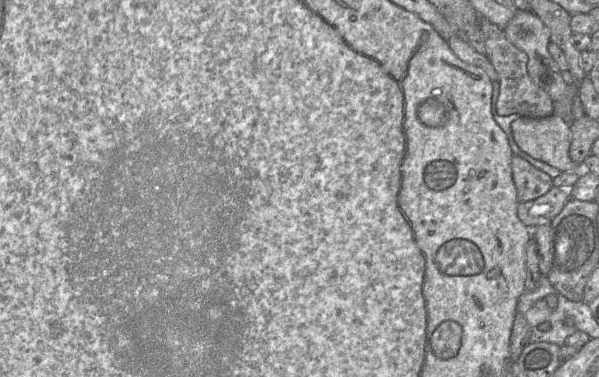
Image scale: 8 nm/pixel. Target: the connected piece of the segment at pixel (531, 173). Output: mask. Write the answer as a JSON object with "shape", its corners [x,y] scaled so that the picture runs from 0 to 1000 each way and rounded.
{"shape":[[[856,411],[853,446],[866,536],[891,531],[923,496],[920,467],[866,414]]]}

